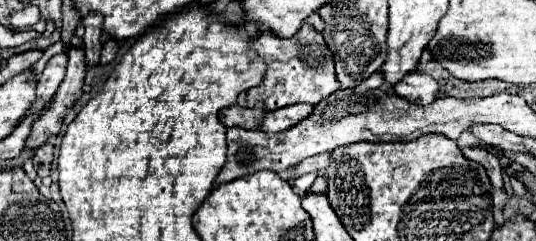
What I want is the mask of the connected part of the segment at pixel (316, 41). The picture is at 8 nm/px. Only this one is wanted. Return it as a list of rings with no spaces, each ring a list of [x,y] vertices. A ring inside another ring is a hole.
[[[304,24],[292,38],[282,40],[270,32],[260,32],[258,38],[250,42],[250,48],[264,60],[266,74],[262,82],[246,92],[246,106],[254,106],[256,102],[264,102],[264,110],[276,110],[282,106],[308,102],[318,104],[340,88],[340,82],[334,72],[334,58],[330,48],[326,46],[320,32],[312,26]]]

